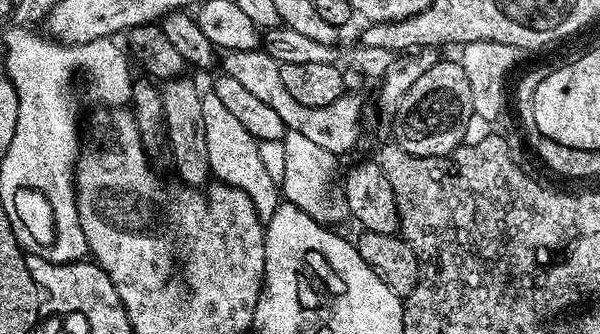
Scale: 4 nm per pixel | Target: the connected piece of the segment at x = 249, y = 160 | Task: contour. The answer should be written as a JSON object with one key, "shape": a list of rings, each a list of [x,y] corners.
{"shape":[[[213,90],[203,91],[201,106],[211,175],[221,183],[243,189],[256,206],[257,216],[263,222],[270,220],[281,203],[282,195],[278,182],[265,169],[259,150],[260,142],[225,108]]]}

